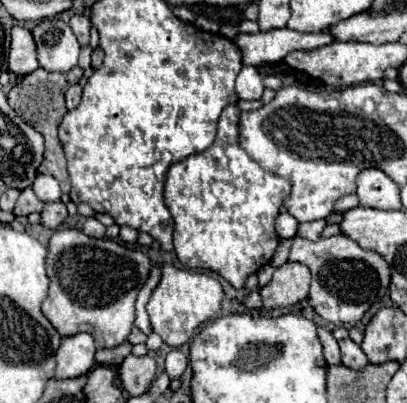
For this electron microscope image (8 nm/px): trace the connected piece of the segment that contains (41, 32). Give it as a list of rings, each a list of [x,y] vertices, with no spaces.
[[[44,19],[32,27],[38,51],[38,63],[46,71],[70,71],[78,63],[80,45],[68,23],[62,19]]]

